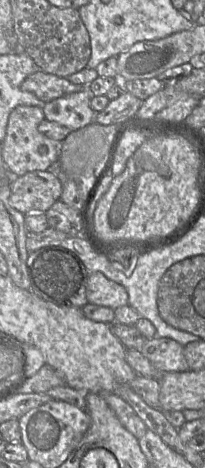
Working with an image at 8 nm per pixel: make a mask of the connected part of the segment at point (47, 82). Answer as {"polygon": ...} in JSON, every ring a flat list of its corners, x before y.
{"polygon":[[43,71,29,75,20,86,23,91,33,93,45,103,82,91,87,87,88,85,73,84,68,78,59,77]]}

